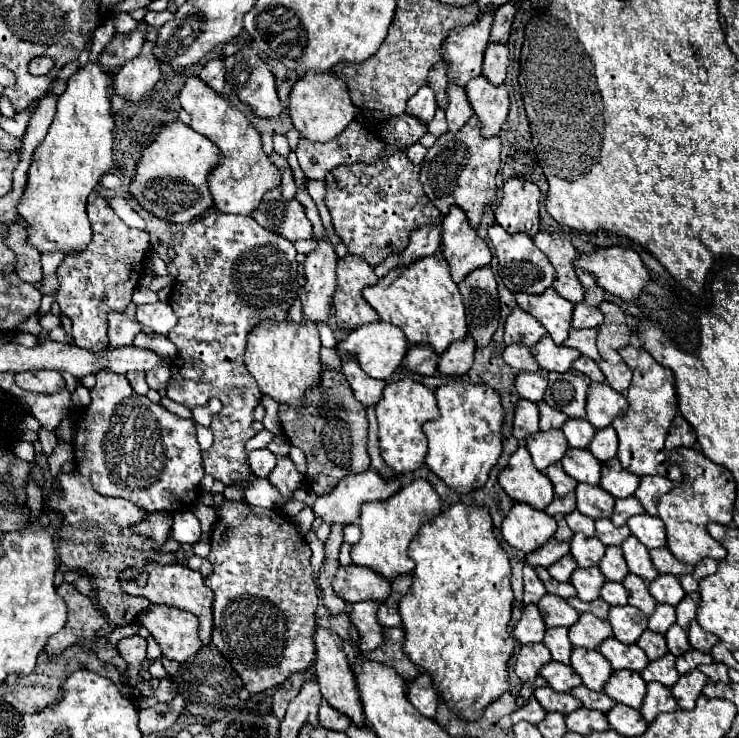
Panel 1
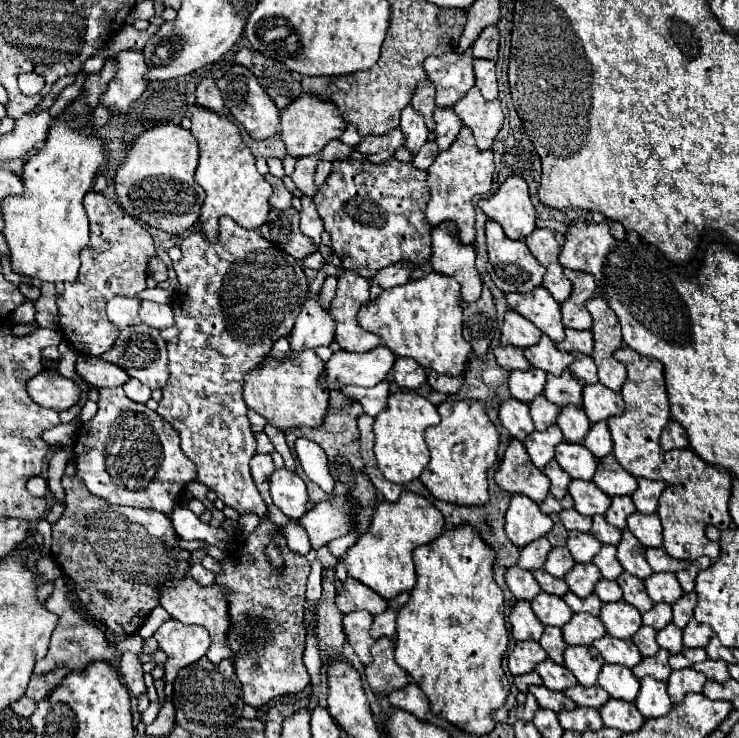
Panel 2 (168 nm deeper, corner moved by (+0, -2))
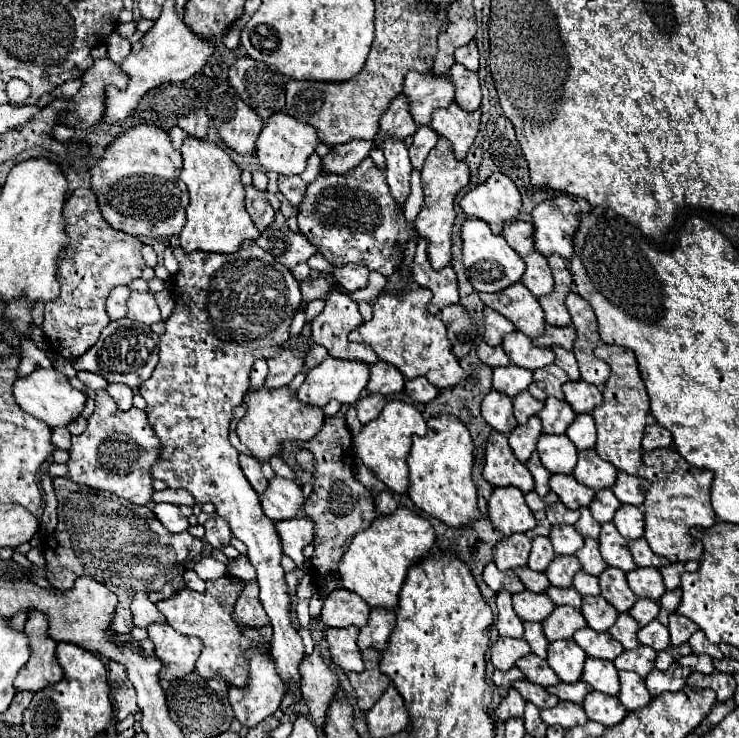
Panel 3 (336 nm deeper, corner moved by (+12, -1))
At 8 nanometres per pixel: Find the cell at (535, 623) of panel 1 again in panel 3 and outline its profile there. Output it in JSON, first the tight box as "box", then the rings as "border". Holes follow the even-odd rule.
{"box":[496,591,524,639],"border":[[[500,591],[496,597],[496,605],[498,605],[498,623],[496,623],[498,633],[502,637],[520,639],[524,633],[524,625],[522,619],[512,609],[512,595],[508,591]]]}

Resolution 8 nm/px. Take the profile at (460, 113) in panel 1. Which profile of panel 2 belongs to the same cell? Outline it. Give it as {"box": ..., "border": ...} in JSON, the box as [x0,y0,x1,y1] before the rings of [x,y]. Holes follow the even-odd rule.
{"box":[434,108,462,150],"border":[[[436,108],[434,110],[434,122],[436,122],[434,134],[436,134],[438,150],[446,150],[456,140],[458,132],[462,128],[462,122],[460,122],[460,118],[456,118],[452,108]]]}

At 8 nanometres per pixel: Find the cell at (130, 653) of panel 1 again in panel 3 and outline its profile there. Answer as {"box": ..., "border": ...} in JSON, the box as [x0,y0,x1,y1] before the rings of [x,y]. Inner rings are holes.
{"box":[108,661,138,721],"border":[[[110,661],[110,665],[108,665],[108,685],[110,685],[110,699],[114,701],[118,721],[122,721],[130,713],[138,711],[136,689],[134,689],[132,681],[128,679],[124,665]]]}

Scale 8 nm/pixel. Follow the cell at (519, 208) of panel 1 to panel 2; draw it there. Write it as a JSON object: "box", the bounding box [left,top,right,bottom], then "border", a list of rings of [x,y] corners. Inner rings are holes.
{"box":[478,176,536,240],"border":[[[508,176],[498,192],[478,202],[482,212],[498,222],[510,240],[524,240],[536,226],[536,212],[530,202],[528,184],[520,176]]]}

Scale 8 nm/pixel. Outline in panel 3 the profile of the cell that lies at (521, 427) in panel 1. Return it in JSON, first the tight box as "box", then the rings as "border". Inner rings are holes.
{"box":[482,389,518,435],"border":[[[494,389],[482,401],[482,417],[494,431],[500,431],[504,435],[508,435],[518,425],[512,413],[512,399]]]}

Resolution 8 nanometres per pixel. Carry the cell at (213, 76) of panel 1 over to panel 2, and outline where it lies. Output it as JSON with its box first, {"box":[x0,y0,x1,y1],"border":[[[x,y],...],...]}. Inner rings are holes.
{"box":[196,78,224,114],"border":[[[204,78],[196,90],[196,104],[206,110],[214,110],[216,114],[224,114],[224,102],[212,78]]]}

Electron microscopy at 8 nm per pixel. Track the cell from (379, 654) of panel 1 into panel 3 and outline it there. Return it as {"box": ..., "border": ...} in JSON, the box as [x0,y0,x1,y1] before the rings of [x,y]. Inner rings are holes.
{"box":[348,647,390,711],"border":[[[374,647],[364,649],[362,659],[364,659],[364,671],[348,673],[348,679],[350,679],[352,687],[356,689],[356,699],[358,699],[360,709],[368,711],[378,701],[382,691],[390,685],[390,677],[380,671],[380,667],[378,667],[380,653]]]}

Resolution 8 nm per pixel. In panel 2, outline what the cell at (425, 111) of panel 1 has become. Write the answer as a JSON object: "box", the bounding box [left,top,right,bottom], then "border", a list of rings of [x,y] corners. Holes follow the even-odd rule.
{"box":[400,106,428,156],"border":[[[410,106],[402,110],[402,120],[400,120],[400,130],[404,132],[404,146],[412,156],[420,150],[420,146],[428,140],[428,128],[424,124],[424,118]]]}

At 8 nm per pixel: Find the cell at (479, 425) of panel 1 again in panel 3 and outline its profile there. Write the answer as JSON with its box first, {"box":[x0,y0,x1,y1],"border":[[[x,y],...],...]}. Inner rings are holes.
{"box":[408,415,480,527],"border":[[[440,415],[428,419],[428,433],[414,437],[414,447],[408,457],[410,487],[408,495],[414,505],[450,527],[462,527],[480,517],[476,505],[476,487],[472,481],[474,443],[464,421],[452,415]]]}

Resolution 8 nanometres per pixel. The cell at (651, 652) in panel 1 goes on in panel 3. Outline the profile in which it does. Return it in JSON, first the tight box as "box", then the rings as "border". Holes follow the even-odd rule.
{"box":[612,613,640,649],"border":[[[620,613],[618,621],[612,627],[612,637],[618,639],[624,645],[624,649],[636,649],[640,645],[638,637],[636,637],[638,629],[640,629],[640,625],[628,613]]]}

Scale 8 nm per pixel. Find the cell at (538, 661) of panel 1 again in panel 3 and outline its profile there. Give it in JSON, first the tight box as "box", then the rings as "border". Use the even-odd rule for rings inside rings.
{"box":[490,637,530,671],"border":[[[500,637],[494,647],[492,647],[492,655],[490,661],[496,669],[500,671],[510,671],[518,659],[526,657],[530,653],[530,647],[524,639],[508,639],[508,637]]]}

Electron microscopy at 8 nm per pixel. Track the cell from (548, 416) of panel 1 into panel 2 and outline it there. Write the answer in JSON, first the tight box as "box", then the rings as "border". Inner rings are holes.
{"box":[530,394,560,432],"border":[[[542,394],[530,402],[530,416],[534,420],[536,430],[540,430],[540,432],[556,422],[558,412],[560,412],[560,408],[554,406],[552,402],[548,402]]]}

